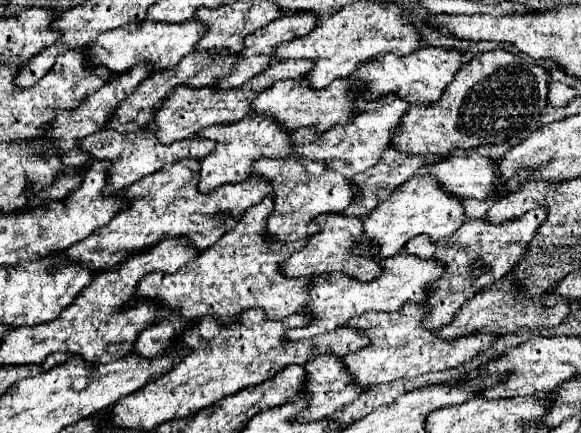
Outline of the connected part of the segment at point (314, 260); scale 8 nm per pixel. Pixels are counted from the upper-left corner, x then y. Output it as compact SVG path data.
M330 213L324 217L316 217L314 223L318 231L310 235L310 239L300 251L294 251L292 257L280 265L280 273L284 277L288 279L290 277L310 277L310 275L338 271L358 281L370 281L372 277L376 277L376 273L380 273L378 257L352 257L352 253L348 253L348 245L352 245L352 237L360 233L360 217L344 217L344 215Z

